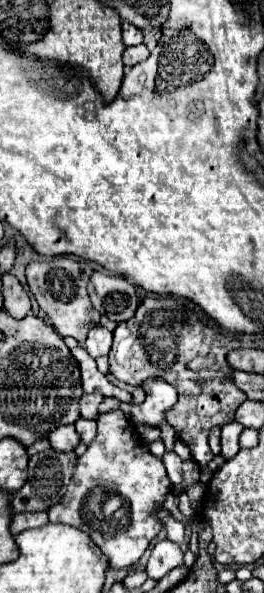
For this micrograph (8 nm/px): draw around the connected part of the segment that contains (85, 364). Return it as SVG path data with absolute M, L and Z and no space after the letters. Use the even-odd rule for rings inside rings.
M78 348L78 350L72 350L74 358L78 360L80 364L80 372L82 372L82 388L84 392L102 392L104 396L114 396L118 398L120 402L130 402L132 404L132 394L126 392L126 390L120 390L118 386L110 384L106 380L106 376L98 370L96 366L96 360L84 350L84 348Z

